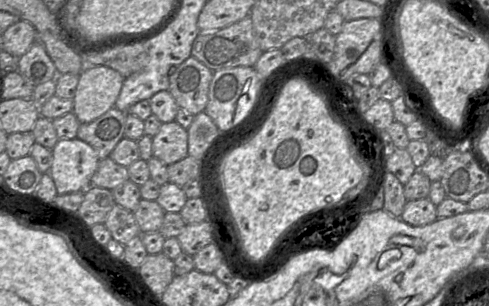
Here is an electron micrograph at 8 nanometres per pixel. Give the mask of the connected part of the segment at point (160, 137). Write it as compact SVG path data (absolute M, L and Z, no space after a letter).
M178 122L162 123L158 133L152 137L152 156L165 165L171 165L188 156L188 133Z

